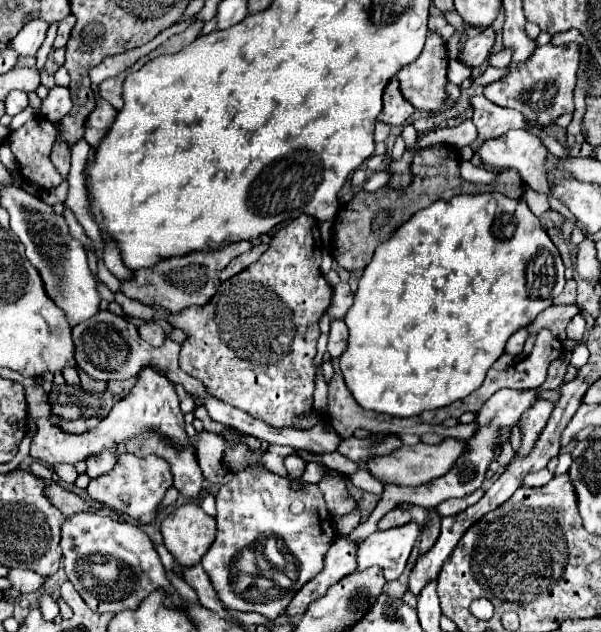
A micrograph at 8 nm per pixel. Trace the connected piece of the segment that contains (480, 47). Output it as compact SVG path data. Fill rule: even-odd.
M491 27L483 29L475 37L469 37L465 43L465 49L463 49L465 65L469 65L471 69L479 67L485 61L485 57L489 57L489 51L493 45L495 45L495 29L491 29Z

